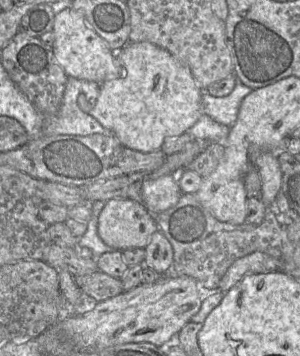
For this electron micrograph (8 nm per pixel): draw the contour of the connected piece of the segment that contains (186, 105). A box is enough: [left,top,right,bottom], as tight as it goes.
[91,41,203,153]

